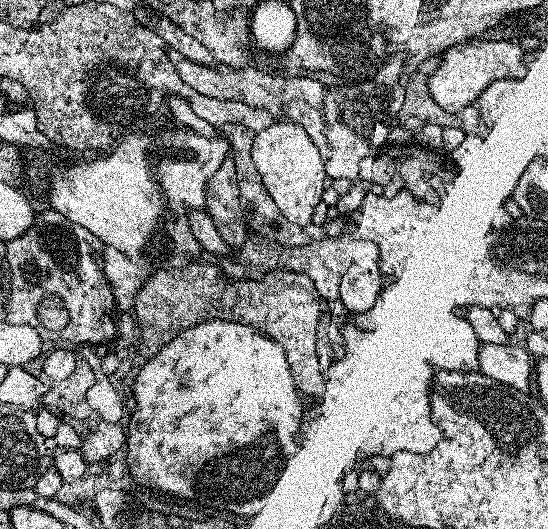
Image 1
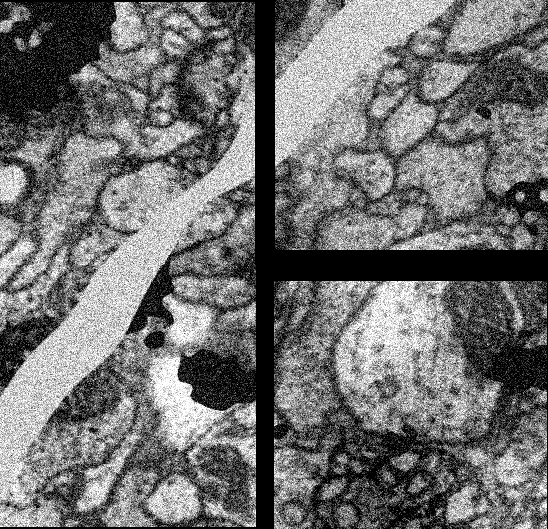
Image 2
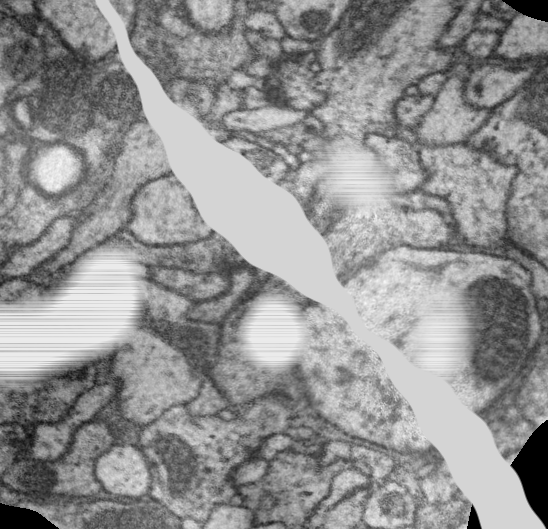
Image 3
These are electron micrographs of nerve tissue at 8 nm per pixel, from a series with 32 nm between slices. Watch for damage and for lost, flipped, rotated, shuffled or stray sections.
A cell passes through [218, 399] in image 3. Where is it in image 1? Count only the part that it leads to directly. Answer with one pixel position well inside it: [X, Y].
[124, 277]

